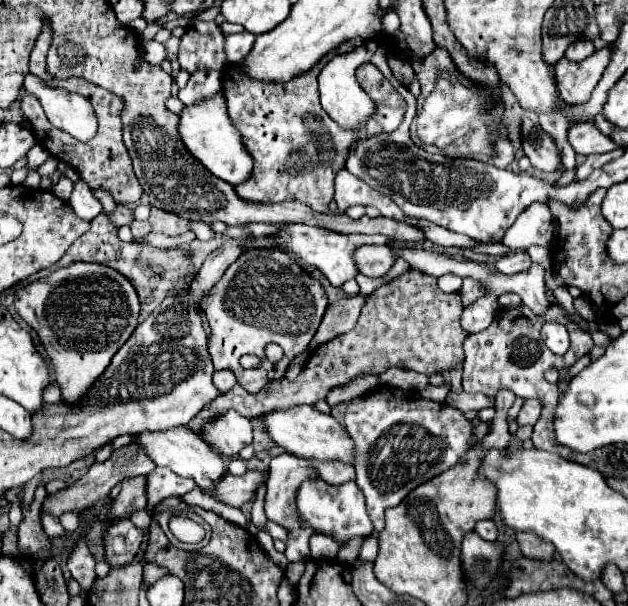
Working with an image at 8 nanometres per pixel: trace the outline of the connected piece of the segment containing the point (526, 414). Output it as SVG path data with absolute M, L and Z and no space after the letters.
M532 399L524 401L524 405L518 413L518 419L516 419L518 425L534 425L540 417L540 407L542 407L540 401L532 401Z

